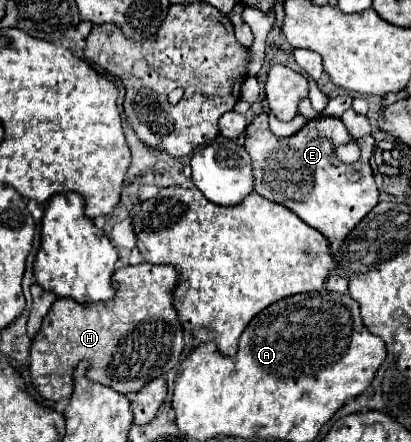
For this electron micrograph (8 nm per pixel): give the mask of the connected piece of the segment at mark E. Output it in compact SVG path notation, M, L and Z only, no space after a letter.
M266 113L258 115L246 129L244 147L252 159L254 191L274 203L286 205L302 221L324 233L332 253L336 253L350 229L378 203L378 189L368 163L374 137L366 135L358 139L362 157L352 165L338 161L334 155L334 149L348 141L350 135L336 117L312 119L292 137L276 137L268 127Z

